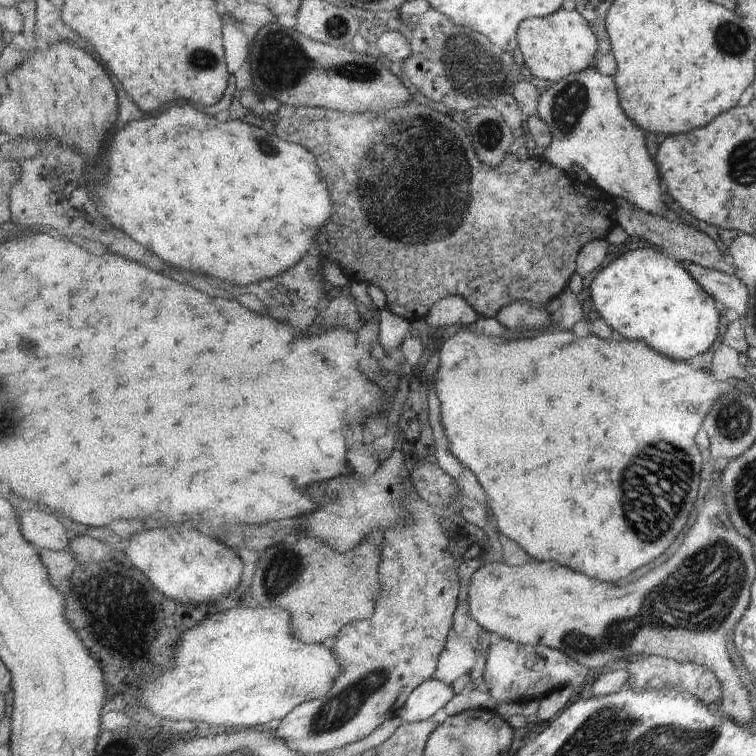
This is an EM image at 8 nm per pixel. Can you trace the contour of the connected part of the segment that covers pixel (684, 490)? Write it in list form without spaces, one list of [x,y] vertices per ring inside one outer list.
[[[460,330],[450,338],[439,343],[441,366],[435,376],[435,392],[441,402],[441,422],[445,428],[445,436],[451,444],[451,453],[463,462],[483,484],[491,498],[491,508],[499,520],[501,533],[523,546],[533,558],[537,560],[557,560],[578,573],[593,576],[593,579],[603,580],[605,583],[617,582],[631,570],[647,564],[655,556],[659,556],[675,538],[675,534],[685,526],[687,514],[691,504],[697,496],[699,484],[699,470],[701,470],[701,456],[695,446],[695,434],[709,412],[711,404],[715,404],[721,396],[739,392],[752,394],[750,384],[737,378],[717,382],[713,380],[711,371],[693,370],[687,361],[671,360],[651,350],[641,340],[601,340],[595,336],[577,338],[573,332],[547,332],[543,334],[545,340],[515,340],[475,334]]]

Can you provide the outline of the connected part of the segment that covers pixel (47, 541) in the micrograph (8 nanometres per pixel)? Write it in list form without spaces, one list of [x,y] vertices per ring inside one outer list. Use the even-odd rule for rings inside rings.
[[[30,508],[19,516],[24,537],[34,546],[41,546],[53,551],[67,550],[69,536],[65,526],[49,512]]]

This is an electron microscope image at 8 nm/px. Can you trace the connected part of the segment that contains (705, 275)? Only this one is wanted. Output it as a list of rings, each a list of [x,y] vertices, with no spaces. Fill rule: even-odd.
[[[693,262],[679,264],[695,279],[701,290],[706,290],[719,306],[733,310],[740,320],[743,319],[747,310],[747,288],[738,278],[721,271],[704,269]]]

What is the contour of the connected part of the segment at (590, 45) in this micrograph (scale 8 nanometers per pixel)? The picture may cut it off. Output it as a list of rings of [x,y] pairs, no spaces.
[[[576,8],[572,11],[561,9],[545,18],[528,18],[520,22],[518,44],[531,76],[556,83],[591,66],[593,54],[597,50],[597,40],[587,23]]]

